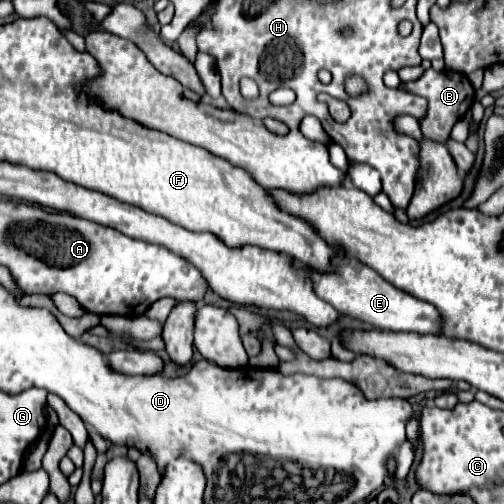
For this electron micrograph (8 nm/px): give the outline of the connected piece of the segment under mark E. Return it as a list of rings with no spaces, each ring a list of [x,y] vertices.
[[[338,258],[334,266],[336,266],[336,272],[330,272],[330,274],[320,274],[312,270],[312,278],[314,278],[316,294],[328,304],[332,304],[338,312],[344,312],[344,316],[358,318],[382,330],[442,336],[444,320],[432,304],[418,300],[408,292],[398,290],[396,286],[386,282],[376,270],[372,270],[370,266],[362,264],[356,258]]]

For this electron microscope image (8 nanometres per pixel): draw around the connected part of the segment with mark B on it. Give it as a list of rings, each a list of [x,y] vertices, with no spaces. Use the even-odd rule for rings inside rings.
[[[430,68],[418,80],[402,84],[402,88],[428,100],[428,112],[420,120],[420,130],[422,130],[424,136],[428,136],[432,140],[440,140],[440,142],[444,142],[450,136],[450,130],[452,130],[454,122],[458,122],[474,102],[474,88],[472,88],[470,80],[464,74],[452,72],[452,70],[436,72],[436,70]]]

